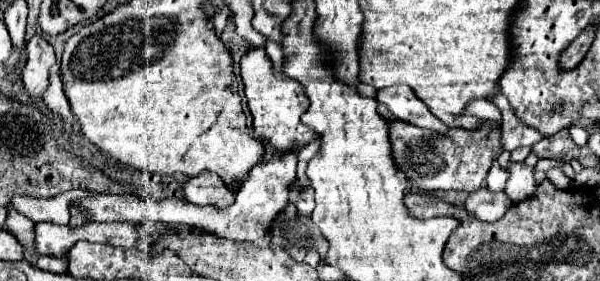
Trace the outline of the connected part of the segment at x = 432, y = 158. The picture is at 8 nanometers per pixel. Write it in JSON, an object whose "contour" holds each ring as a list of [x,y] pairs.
{"contour":[[[401,119],[389,123],[389,141],[393,143],[393,161],[407,179],[419,191],[437,191],[437,189],[455,189],[455,191],[475,191],[483,185],[491,161],[499,157],[499,137],[501,129],[493,123],[481,125],[481,129],[449,129],[447,135],[439,135],[415,125],[409,125]]]}

